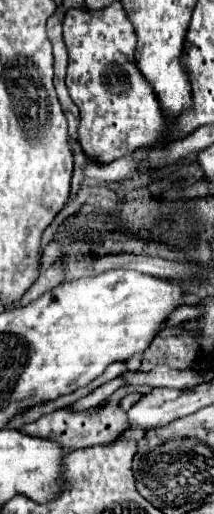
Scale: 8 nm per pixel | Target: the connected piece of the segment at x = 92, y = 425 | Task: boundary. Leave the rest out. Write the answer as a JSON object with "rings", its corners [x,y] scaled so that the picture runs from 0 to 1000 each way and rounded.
{"rings":[[[682,749],[561,753],[542,765],[523,765],[523,768],[486,780],[477,796],[458,796],[458,800],[439,800],[439,804],[421,804],[421,800],[346,804],[346,800],[318,800],[318,796],[271,796],[271,800],[243,800],[243,804],[224,804],[224,807],[196,807],[196,811],[187,811],[178,819],[159,819],[159,823],[103,827],[93,839],[103,839],[103,842],[140,842],[140,846],[159,846],[159,842],[215,842],[215,854],[271,858],[271,862],[299,870],[308,881],[318,881],[318,877],[346,877],[346,874],[402,874],[402,870],[430,870],[430,866],[495,866],[495,862],[542,858],[542,854],[589,839],[589,831],[598,831],[598,807],[589,807],[589,800],[561,796],[570,772],[598,768],[598,765],[636,763],[682,768],[706,761],[710,755]]]}

